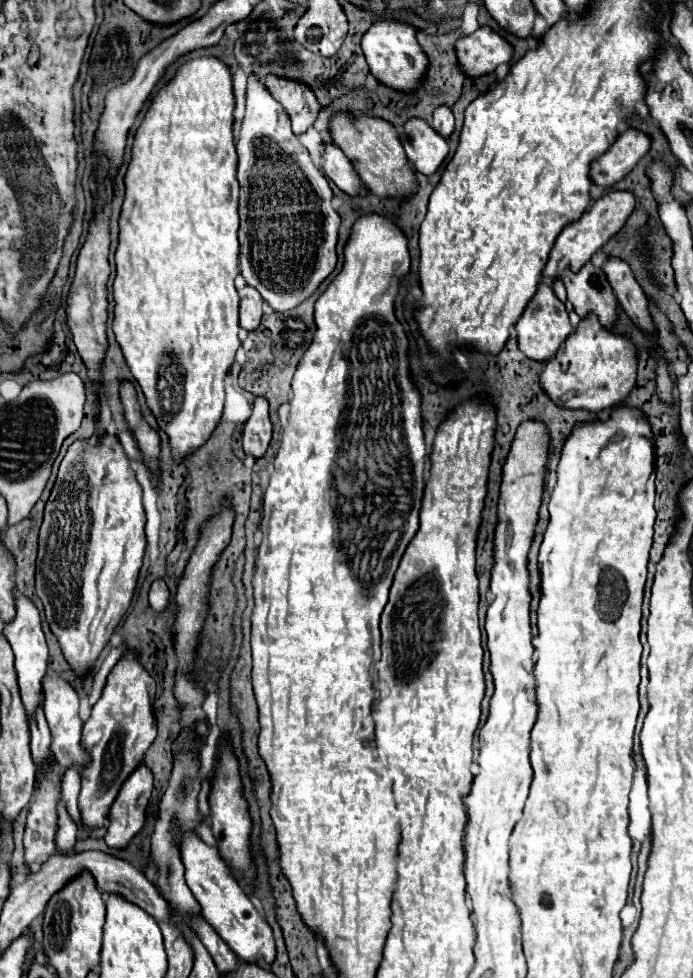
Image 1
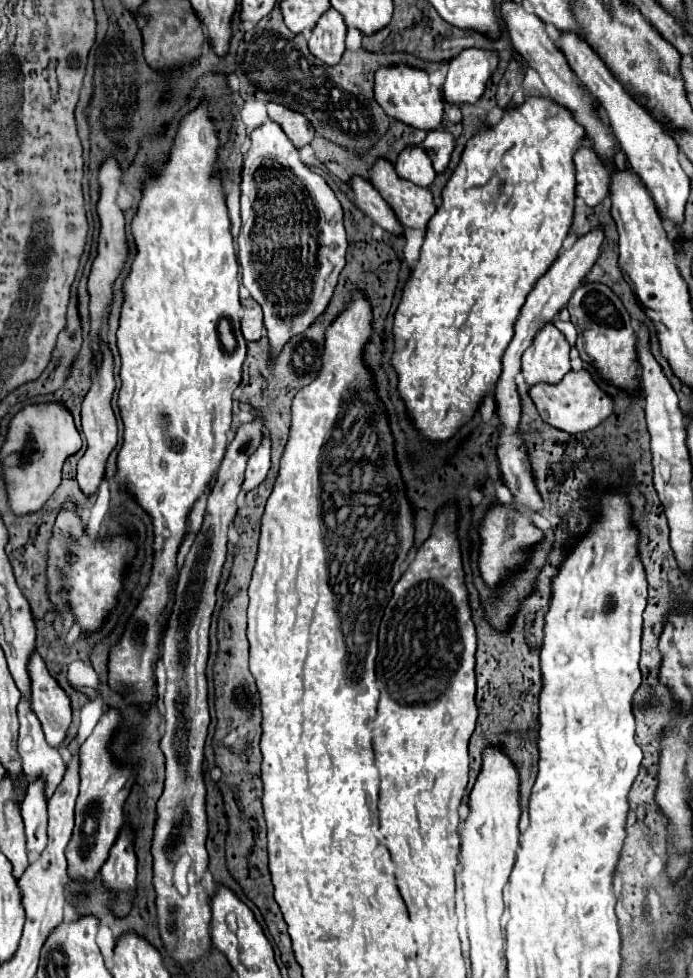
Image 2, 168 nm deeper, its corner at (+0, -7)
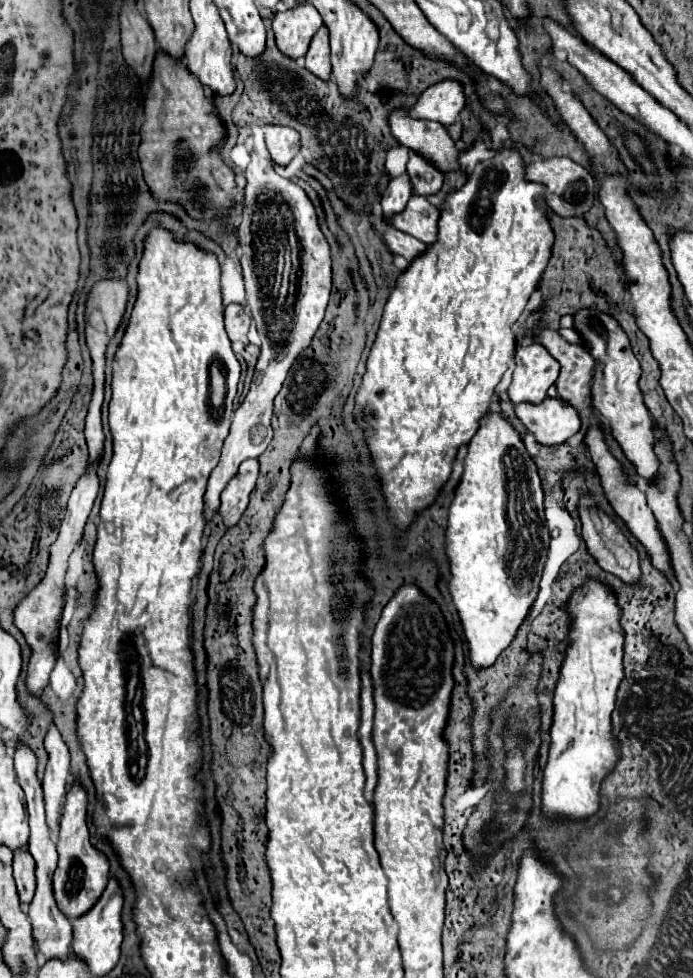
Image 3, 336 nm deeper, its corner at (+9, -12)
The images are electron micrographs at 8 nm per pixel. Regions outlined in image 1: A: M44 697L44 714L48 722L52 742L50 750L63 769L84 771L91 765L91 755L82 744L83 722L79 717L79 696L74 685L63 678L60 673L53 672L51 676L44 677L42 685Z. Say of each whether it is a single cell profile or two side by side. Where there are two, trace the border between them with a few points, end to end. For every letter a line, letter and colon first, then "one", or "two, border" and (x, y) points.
A: one

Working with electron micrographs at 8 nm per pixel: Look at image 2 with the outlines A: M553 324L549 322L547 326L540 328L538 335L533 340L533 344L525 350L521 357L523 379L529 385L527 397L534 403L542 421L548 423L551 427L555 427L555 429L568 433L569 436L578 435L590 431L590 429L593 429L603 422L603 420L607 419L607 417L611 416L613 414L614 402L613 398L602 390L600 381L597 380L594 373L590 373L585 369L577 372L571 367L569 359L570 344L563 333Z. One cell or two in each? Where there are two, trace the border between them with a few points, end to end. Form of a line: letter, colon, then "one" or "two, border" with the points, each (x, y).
A: two, border (573, 369), (553, 384), (539, 382), (529, 388)

